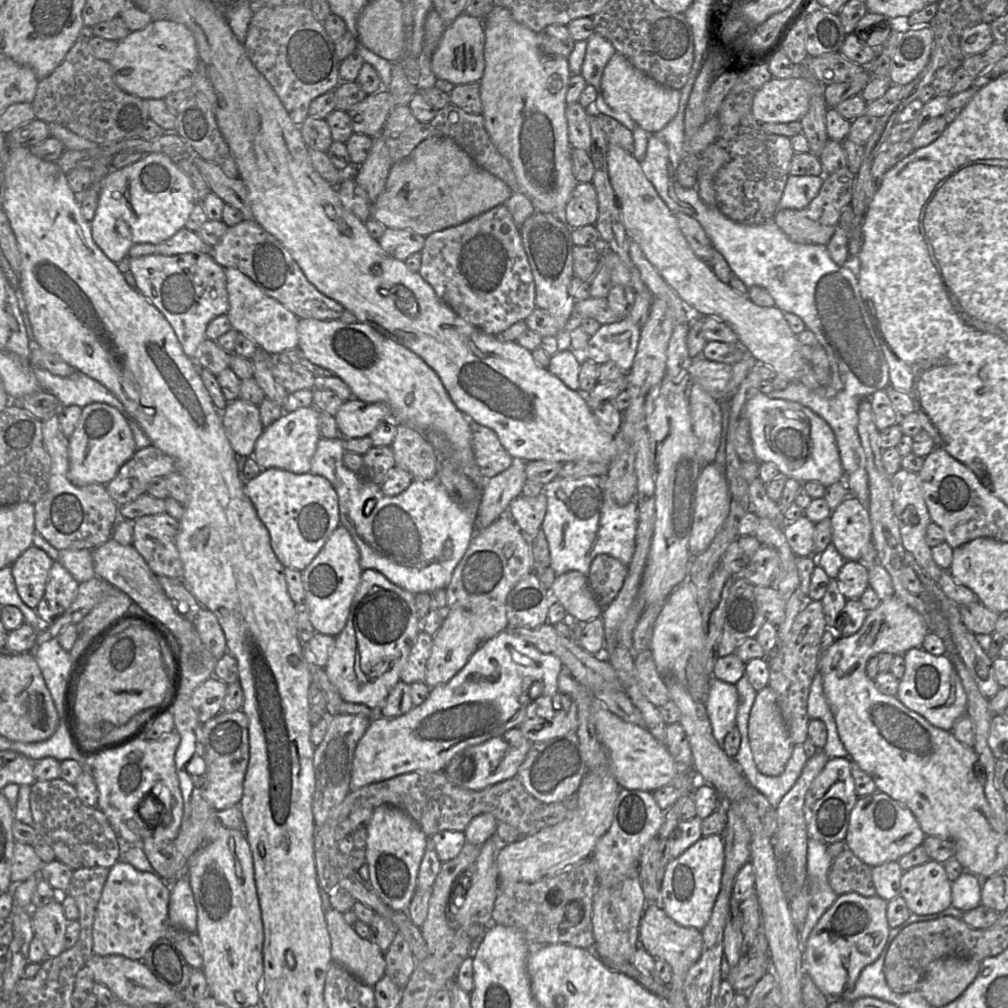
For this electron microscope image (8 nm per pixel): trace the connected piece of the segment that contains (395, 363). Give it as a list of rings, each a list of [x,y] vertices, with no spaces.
[[[299,319],[298,326],[298,347],[306,356],[306,358],[313,364],[322,368],[328,369],[339,377],[350,388],[353,398],[361,400],[365,403],[383,402],[387,404],[391,410],[394,422],[398,424],[404,424],[415,430],[438,430],[445,435],[452,446],[452,457],[439,457],[444,459],[453,459],[454,463],[458,466],[463,474],[465,474],[478,488],[482,491],[486,479],[480,473],[480,470],[475,462],[473,449],[472,449],[472,431],[470,428],[470,419],[467,418],[458,408],[455,406],[451,398],[449,397],[446,389],[444,388],[439,376],[431,369],[418,355],[406,348],[405,346],[398,344],[384,335],[377,332],[371,326],[364,323],[352,323],[346,324],[338,320],[316,320],[316,319]]]

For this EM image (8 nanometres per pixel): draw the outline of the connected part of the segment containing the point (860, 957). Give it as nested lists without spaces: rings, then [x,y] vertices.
[[[842,894],[821,916],[806,942],[804,969],[827,997],[840,997],[854,988],[860,973],[880,956],[889,937],[887,902],[878,895]]]

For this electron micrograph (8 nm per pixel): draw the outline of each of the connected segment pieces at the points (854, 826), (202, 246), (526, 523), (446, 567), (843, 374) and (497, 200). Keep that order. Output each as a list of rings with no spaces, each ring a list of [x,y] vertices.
[[[877,791],[857,799],[850,814],[845,842],[846,848],[858,859],[869,867],[876,867],[887,862],[897,862],[922,845],[925,837],[909,809],[887,794]]]
[[[183,228],[161,244],[134,245],[128,253],[128,259],[156,253],[163,256],[172,256],[186,253],[210,254],[211,251],[212,247],[205,244],[196,232]]]
[[[544,493],[534,497],[517,496],[508,507],[508,515],[527,537],[533,537],[541,528],[547,508],[547,498]]]
[[[343,436],[333,439],[321,437],[311,459],[310,472],[327,478],[335,489],[338,495],[340,524],[349,531],[359,550],[361,568],[379,571],[392,583],[414,595],[420,592],[431,595],[437,589],[446,589],[455,567],[475,535],[472,513],[456,504],[437,478],[413,480],[402,493],[392,497],[386,496],[382,493],[380,485],[362,479],[345,467],[345,452]]]
[[[694,58],[693,64],[692,64],[692,68],[691,68],[690,74],[688,76],[688,80],[687,80],[686,84],[684,85],[684,87],[680,90],[681,98],[680,98],[680,102],[679,102],[679,109],[678,109],[678,112],[677,112],[676,116],[663,129],[661,129],[660,131],[655,132],[653,134],[650,134],[649,141],[648,141],[648,146],[647,146],[646,157],[642,162],[640,162],[641,166],[642,166],[642,169],[643,169],[644,173],[645,173],[646,177],[648,178],[648,180],[655,187],[655,189],[656,189],[657,193],[659,194],[659,196],[664,200],[664,202],[668,205],[668,207],[672,211],[674,211],[674,212],[682,212],[682,213],[685,213],[687,215],[690,215],[693,218],[695,218],[701,224],[701,226],[703,227],[705,233],[707,234],[708,238],[710,239],[710,241],[711,241],[713,247],[715,248],[715,250],[717,250],[718,252],[720,252],[724,256],[725,260],[727,261],[727,263],[729,264],[729,266],[730,266],[730,268],[732,270],[732,273],[734,275],[736,275],[747,286],[747,288],[750,288],[752,286],[761,286],[761,287],[765,288],[768,291],[768,293],[771,295],[771,297],[774,299],[774,302],[775,302],[774,306],[778,307],[783,312],[790,312],[790,313],[793,313],[793,314],[799,316],[803,320],[803,322],[805,323],[806,328],[811,330],[815,334],[818,342],[825,349],[827,357],[828,357],[828,360],[829,360],[830,368],[831,368],[831,371],[832,371],[832,379],[831,379],[830,384],[827,385],[827,386],[820,386],[819,388],[812,390],[812,389],[809,389],[806,386],[804,386],[801,383],[801,381],[793,381],[793,382],[789,383],[789,385],[788,385],[788,387],[786,389],[784,389],[782,391],[775,390],[775,391],[772,391],[771,393],[766,394],[766,395],[768,395],[768,397],[770,397],[772,399],[783,399],[783,400],[789,400],[789,401],[797,402],[797,403],[809,408],[813,412],[815,412],[817,415],[822,417],[829,424],[829,426],[831,427],[831,429],[833,430],[833,432],[835,434],[837,446],[838,446],[839,453],[840,453],[841,463],[842,463],[842,466],[843,466],[843,469],[844,469],[843,480],[844,480],[844,482],[845,482],[845,484],[847,485],[847,488],[848,488],[848,494],[846,495],[846,498],[857,498],[862,503],[862,505],[864,507],[868,508],[869,497],[870,497],[869,478],[868,478],[868,473],[867,473],[867,470],[866,470],[866,457],[865,457],[865,453],[864,453],[864,450],[863,450],[863,447],[862,447],[862,444],[861,444],[861,441],[860,441],[860,437],[859,437],[859,434],[858,434],[858,429],[857,429],[858,428],[858,423],[859,423],[858,408],[859,408],[860,402],[863,399],[870,398],[876,391],[885,389],[890,384],[890,379],[889,379],[889,368],[888,368],[887,361],[885,359],[884,353],[883,353],[883,351],[881,349],[880,343],[879,343],[879,341],[877,339],[877,336],[876,336],[876,334],[875,334],[875,332],[873,330],[873,327],[871,325],[870,319],[868,317],[868,314],[867,314],[867,312],[865,310],[865,307],[864,307],[864,304],[863,304],[863,301],[862,301],[862,297],[861,297],[859,286],[858,286],[858,279],[857,279],[857,275],[856,275],[856,269],[853,266],[849,266],[849,265],[839,266],[838,264],[836,264],[830,258],[829,252],[827,250],[827,246],[825,246],[825,245],[820,245],[820,244],[800,244],[800,243],[795,243],[795,242],[791,241],[789,239],[789,237],[777,226],[777,224],[775,223],[774,219],[771,219],[768,222],[766,222],[764,224],[761,224],[761,225],[751,225],[750,226],[750,225],[744,225],[744,224],[741,224],[741,223],[737,223],[737,222],[729,219],[728,217],[726,217],[721,212],[721,210],[718,208],[717,205],[705,204],[701,200],[701,198],[699,196],[699,193],[698,193],[696,188],[685,188],[685,187],[681,186],[678,183],[678,181],[676,180],[676,170],[677,170],[680,162],[684,158],[684,139],[685,139],[685,123],[684,123],[684,120],[685,120],[685,113],[686,113],[686,108],[687,108],[687,105],[688,105],[688,102],[689,102],[689,99],[690,99],[691,92],[692,92],[692,90],[694,88],[694,85],[695,85],[695,82],[697,80],[697,77],[699,76],[700,71],[701,71],[700,62],[701,61],[697,61],[697,58]]]
[[[433,136],[420,142],[407,157],[392,165],[384,190],[371,204],[371,219],[385,228],[410,230],[427,237],[504,204],[512,194],[501,179],[479,167],[453,139]]]

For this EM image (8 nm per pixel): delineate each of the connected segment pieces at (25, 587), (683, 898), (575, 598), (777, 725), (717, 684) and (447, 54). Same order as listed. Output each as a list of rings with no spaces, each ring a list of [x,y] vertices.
[[[32,545],[11,566],[17,592],[32,609],[36,609],[45,593],[53,562],[44,550]]]
[[[720,835],[702,837],[678,858],[669,861],[661,883],[662,908],[676,923],[702,930],[720,891],[724,845]]]
[[[569,570],[557,575],[550,588],[550,594],[577,621],[587,622],[602,617],[603,608],[595,599],[587,575],[580,571]]]
[[[769,685],[757,692],[749,716],[748,739],[758,771],[769,777],[781,775],[792,756],[795,745],[785,726],[775,692]]]
[[[712,676],[704,706],[711,723],[712,734],[717,743],[723,748],[726,735],[736,727],[738,710],[736,685],[726,683]]]
[[[460,14],[447,25],[439,45],[432,55],[431,67],[437,79],[446,80],[454,85],[480,82],[485,69],[485,31],[483,19]]]

